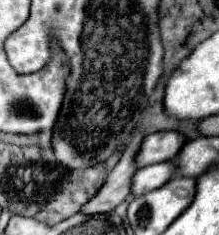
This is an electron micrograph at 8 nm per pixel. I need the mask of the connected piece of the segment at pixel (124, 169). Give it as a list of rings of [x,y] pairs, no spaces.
[[[135,135],[135,139],[131,139],[131,143],[125,147],[125,151],[123,151],[119,163],[115,165],[115,169],[107,175],[101,189],[81,207],[83,215],[109,213],[121,201],[125,201],[125,197],[129,195],[131,175],[135,173],[135,165],[131,163],[131,159],[135,157],[135,151],[139,149],[139,143],[141,143],[141,139],[139,139],[139,135]]]

